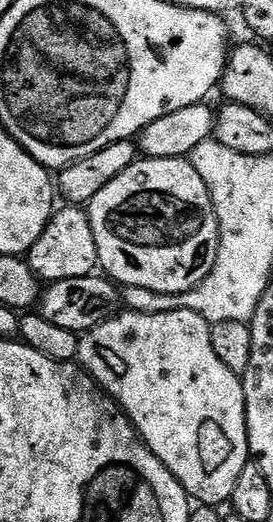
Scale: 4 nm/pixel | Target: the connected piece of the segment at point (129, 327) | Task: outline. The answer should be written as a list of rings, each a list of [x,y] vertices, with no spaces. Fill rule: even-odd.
[[[126,309],[81,336],[78,344],[77,362],[90,372],[90,376],[96,380],[98,386],[107,395],[114,397],[118,406],[126,412],[127,417],[134,424],[134,428],[142,436],[147,449],[170,470],[172,477],[176,477],[176,481],[183,487],[191,500],[202,505],[221,505],[220,503],[226,505],[230,503],[230,498],[234,492],[236,477],[240,477],[240,473],[247,463],[251,462],[252,456],[248,433],[246,432],[246,398],[244,397],[242,380],[239,375],[232,373],[232,369],[228,369],[228,365],[224,365],[224,361],[220,361],[220,357],[216,357],[216,349],[212,349],[210,328],[211,324],[207,323],[204,317],[200,317],[200,313],[183,310],[140,313],[139,311]]]

